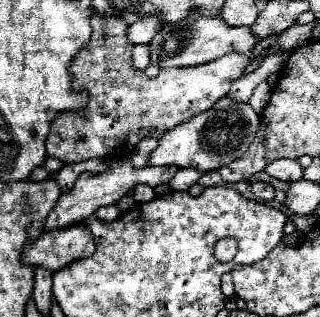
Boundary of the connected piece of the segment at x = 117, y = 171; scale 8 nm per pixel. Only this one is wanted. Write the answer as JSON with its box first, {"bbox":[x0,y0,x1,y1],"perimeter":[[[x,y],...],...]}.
{"bbox":[44,157,178,231],"perimeter":[[[128,157],[124,159],[116,159],[110,163],[110,169],[104,171],[104,173],[82,173],[74,187],[68,191],[68,193],[62,193],[56,207],[50,211],[48,219],[46,219],[46,225],[44,229],[50,231],[50,229],[60,229],[60,227],[68,227],[68,225],[74,225],[74,223],[80,223],[84,221],[86,217],[90,217],[96,209],[100,207],[108,207],[108,205],[116,205],[124,195],[128,195],[136,185],[150,185],[150,187],[158,187],[158,185],[164,185],[168,183],[174,175],[176,175],[178,167],[174,165],[162,165],[162,167],[134,167],[130,163]]]}

